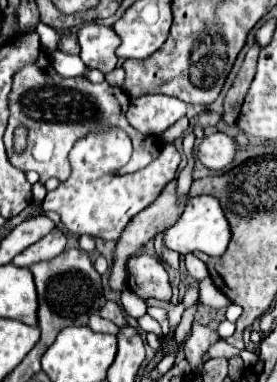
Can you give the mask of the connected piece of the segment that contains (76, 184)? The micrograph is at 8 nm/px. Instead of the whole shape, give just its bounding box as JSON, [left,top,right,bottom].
[42,130,180,242]

